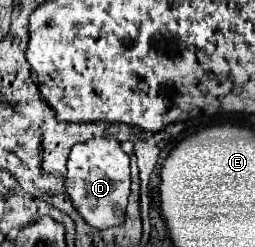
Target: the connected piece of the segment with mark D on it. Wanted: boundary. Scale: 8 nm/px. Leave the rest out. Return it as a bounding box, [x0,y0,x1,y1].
[65,138,129,230]

